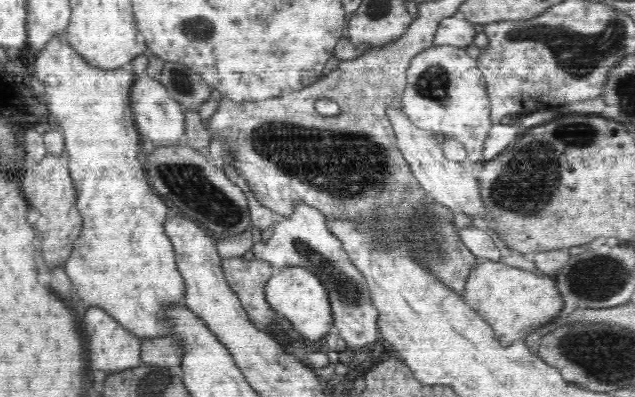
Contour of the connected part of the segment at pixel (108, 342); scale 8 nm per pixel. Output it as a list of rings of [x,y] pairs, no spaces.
[[[89,307],[83,315],[83,327],[87,333],[87,345],[89,345],[89,359],[87,365],[89,369],[105,371],[108,374],[121,372],[129,368],[134,368],[142,364],[141,349],[142,340],[131,335],[115,318],[101,308]]]

